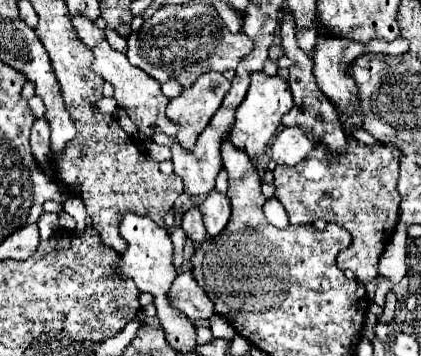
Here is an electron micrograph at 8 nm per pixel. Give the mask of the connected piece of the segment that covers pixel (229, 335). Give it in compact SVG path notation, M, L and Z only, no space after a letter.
M211 315L209 319L209 329L213 333L213 337L223 337L223 339L233 339L237 333L231 327L231 323L227 323L227 319L219 317L219 315Z

